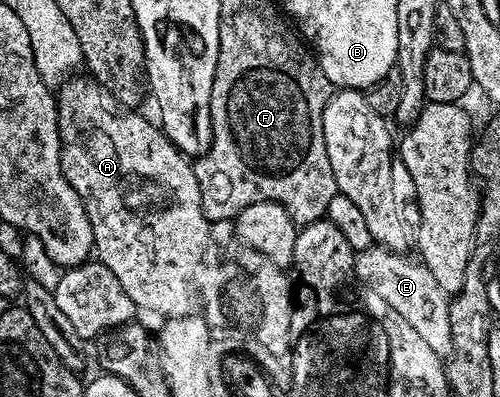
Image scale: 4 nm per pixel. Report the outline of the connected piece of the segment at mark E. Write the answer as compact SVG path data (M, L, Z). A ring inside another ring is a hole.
M372 246L356 253L353 275L361 279L368 291L379 294L409 325L431 345L431 350L442 358L448 357L453 350L451 334L451 316L449 314L450 297L435 282L431 270L420 259L413 260L409 254L393 252L382 246Z

